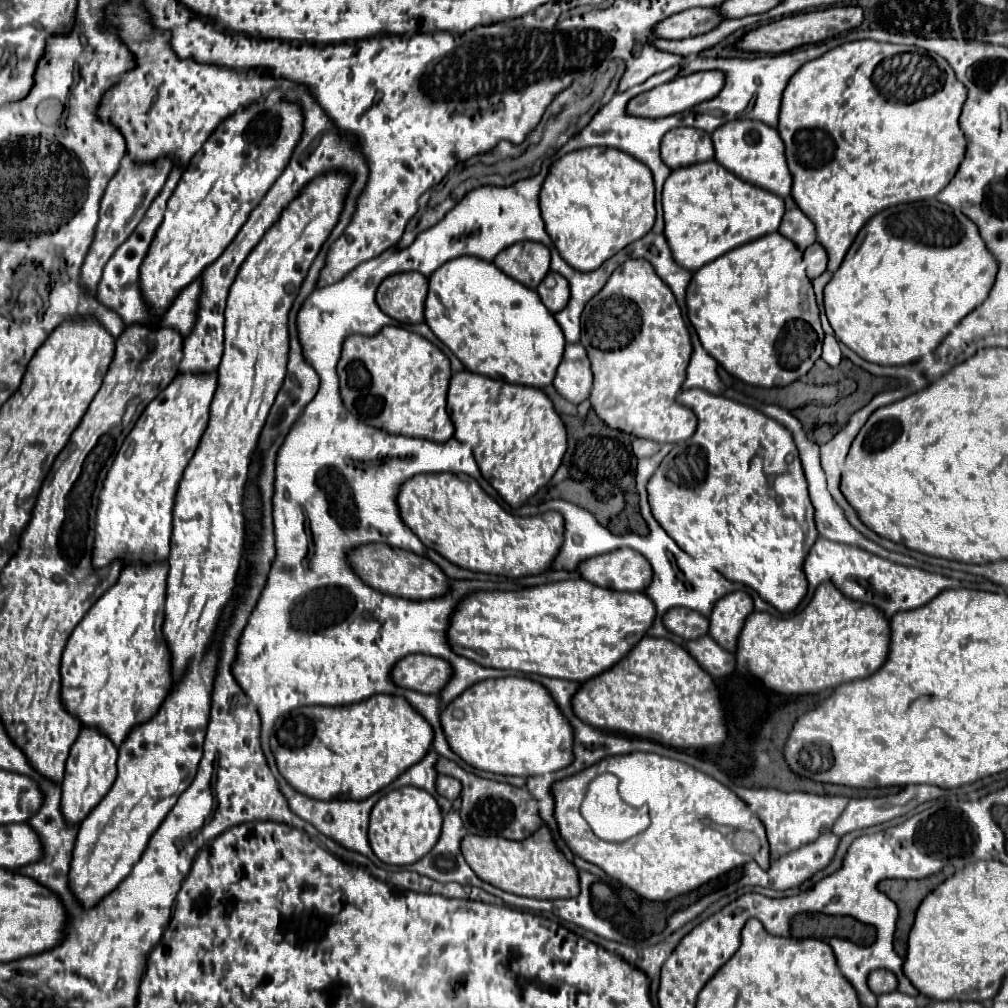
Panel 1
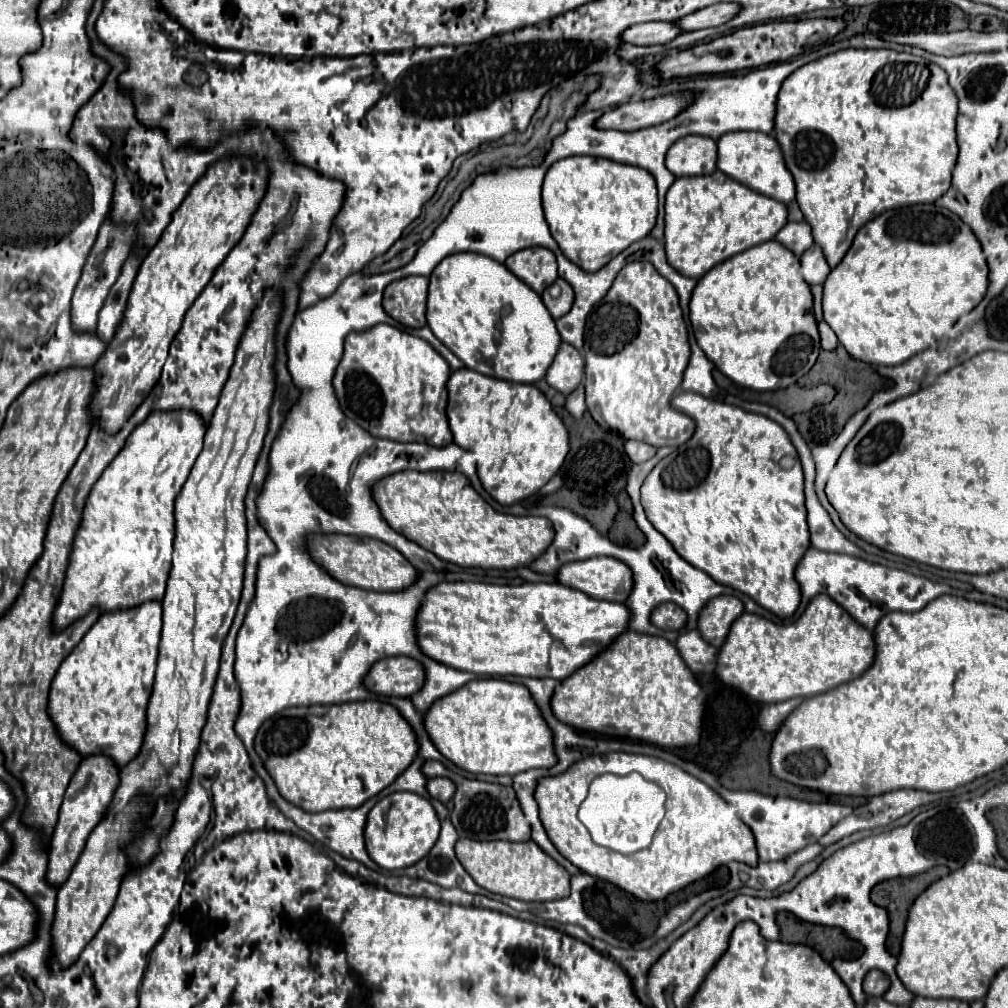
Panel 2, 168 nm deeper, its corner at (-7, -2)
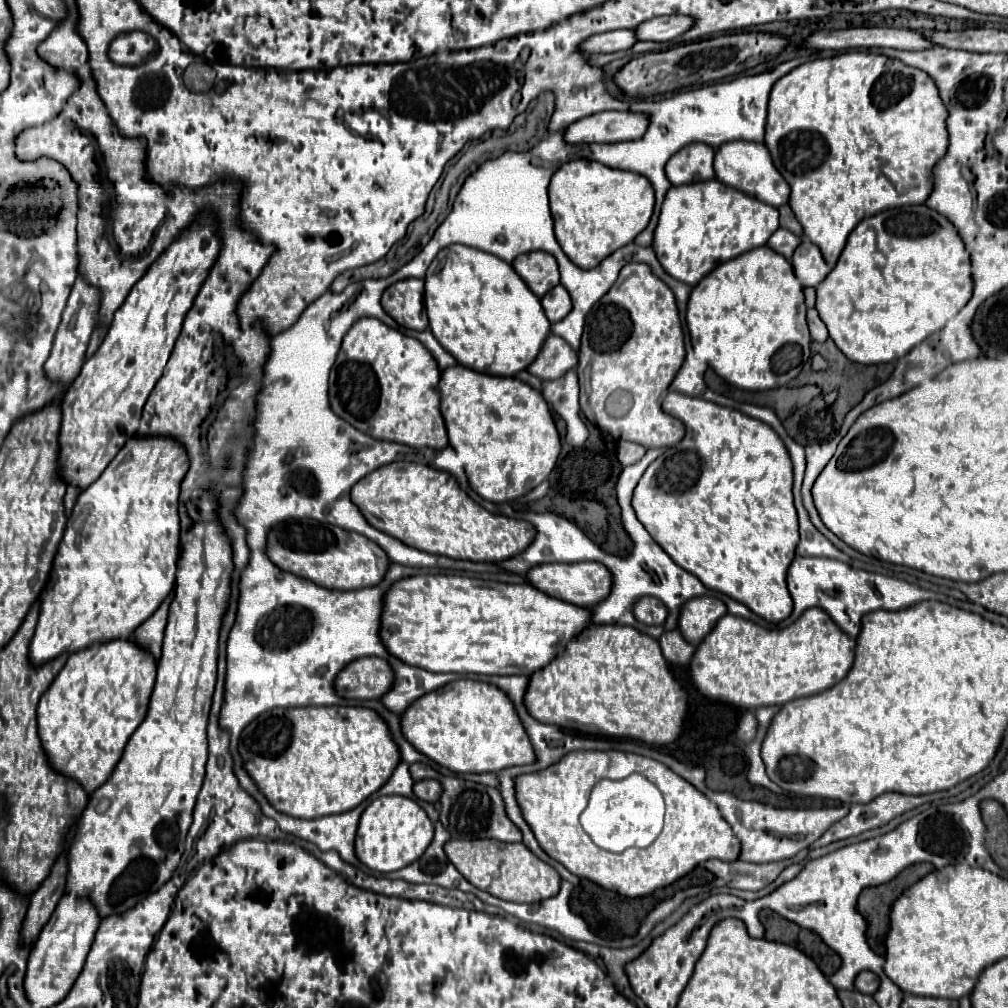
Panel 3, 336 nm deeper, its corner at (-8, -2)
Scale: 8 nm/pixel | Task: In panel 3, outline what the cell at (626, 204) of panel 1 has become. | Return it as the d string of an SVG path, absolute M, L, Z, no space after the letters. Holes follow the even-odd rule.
M578 159L564 163L550 181L550 211L554 219L554 233L562 251L582 269L594 269L602 259L612 255L616 249L632 243L638 233L642 233L654 211L654 189L650 181L638 173L628 173L620 169L610 169L598 161Z

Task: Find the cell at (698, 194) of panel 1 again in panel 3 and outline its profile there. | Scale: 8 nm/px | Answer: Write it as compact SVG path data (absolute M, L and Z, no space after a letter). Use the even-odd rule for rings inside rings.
M718 179L710 181L698 181L690 185L678 185L670 187L666 193L666 199L662 203L662 213L658 219L658 227L654 231L654 251L662 267L678 281L696 285L704 275L708 275L712 269L716 269L720 263L726 263L740 253L746 253L754 247L762 247L768 243L770 235L778 229L778 209L770 207L768 203L762 203L754 199L752 195L744 195L742 191L728 187L720 183Z

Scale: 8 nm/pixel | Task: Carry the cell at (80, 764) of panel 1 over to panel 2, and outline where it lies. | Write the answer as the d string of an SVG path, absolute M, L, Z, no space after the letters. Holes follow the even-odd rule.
M91 755L79 763L79 767L77 767L77 771L67 787L63 805L59 809L59 821L57 821L57 827L55 827L51 843L49 843L49 869L45 875L49 885L59 887L67 881L73 865L77 863L77 859L85 847L89 833L101 821L103 811L111 803L113 793L117 789L117 783L119 783L119 767L109 757Z

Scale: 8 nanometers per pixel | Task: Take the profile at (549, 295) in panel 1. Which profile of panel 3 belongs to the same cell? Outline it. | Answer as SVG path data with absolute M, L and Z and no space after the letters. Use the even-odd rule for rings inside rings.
M558 285L544 295L542 297L542 307L544 307L550 323L562 321L572 311L572 299L570 299L568 291L564 289L564 285Z

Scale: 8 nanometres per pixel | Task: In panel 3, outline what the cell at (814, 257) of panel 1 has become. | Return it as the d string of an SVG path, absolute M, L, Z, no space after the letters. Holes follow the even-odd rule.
M804 239L794 251L792 267L802 287L816 287L830 273L830 267L826 265L820 249L808 239Z

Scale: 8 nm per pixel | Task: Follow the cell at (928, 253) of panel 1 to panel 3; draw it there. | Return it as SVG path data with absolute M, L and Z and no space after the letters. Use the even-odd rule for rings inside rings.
M908 205L908 207L896 207L896 209L888 209L882 211L878 215L866 217L862 219L856 229L850 233L848 243L836 263L836 267L830 271L830 275L816 287L816 309L820 313L820 319L824 321L824 325L828 327L830 337L834 339L836 347L854 363L862 363L862 365L878 365L878 363L888 363L888 361L896 361L902 359L910 349L914 349L918 343L922 343L926 337L930 337L932 333L940 331L948 319L952 319L972 297L972 289L974 289L974 277L972 277L972 263L970 263L970 253L966 251L966 245L962 243L956 227L940 213L936 213L934 209L926 207L926 205Z

